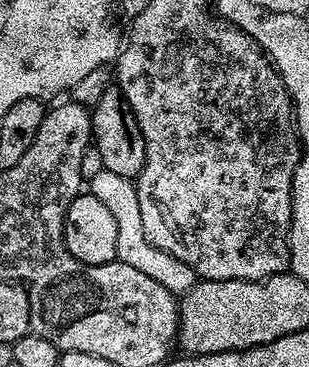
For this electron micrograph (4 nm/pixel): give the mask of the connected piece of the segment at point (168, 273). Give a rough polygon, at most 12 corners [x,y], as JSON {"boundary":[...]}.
{"boundary":[[102,170],[88,180],[116,221],[117,262],[185,293],[196,276],[144,237],[138,188]]}

